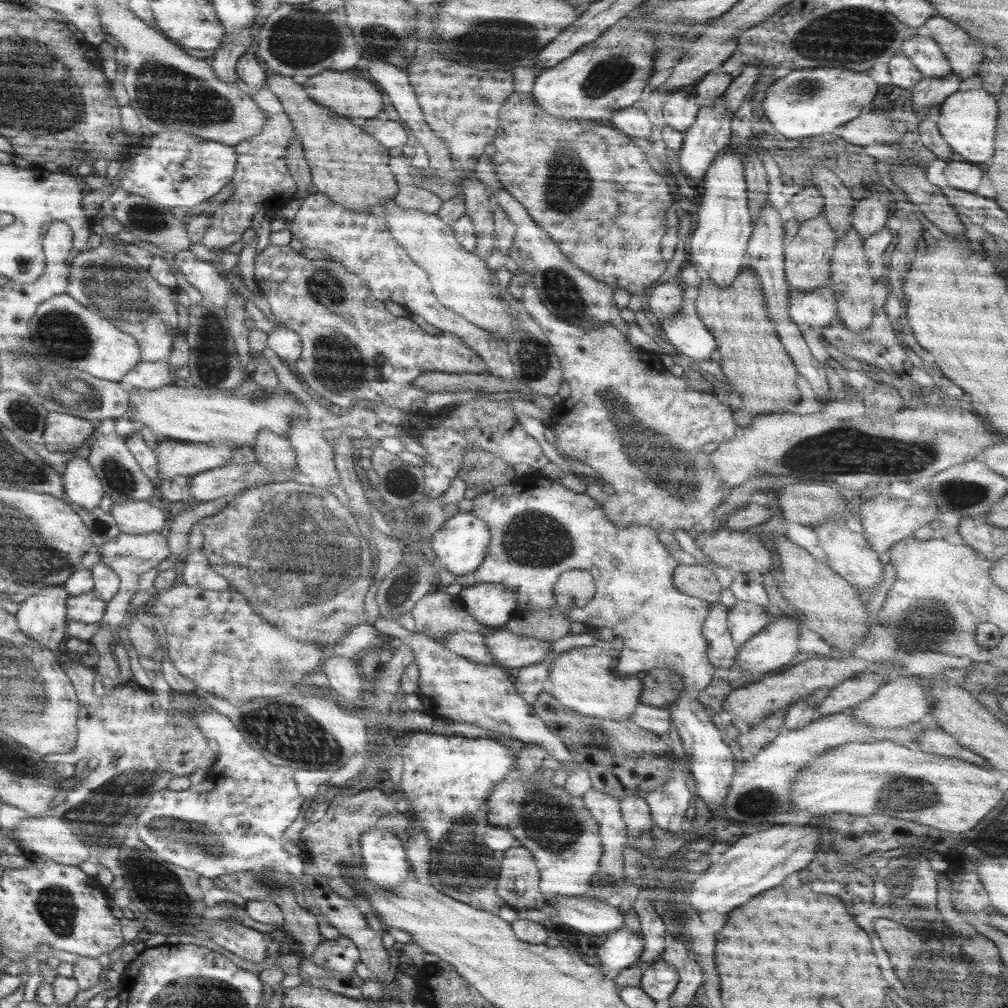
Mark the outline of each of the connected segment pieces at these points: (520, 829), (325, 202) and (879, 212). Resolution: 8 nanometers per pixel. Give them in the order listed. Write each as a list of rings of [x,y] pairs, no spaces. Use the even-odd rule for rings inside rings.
[[[517,753],[513,755],[515,766],[508,780],[496,784],[488,797],[487,821],[508,829],[532,853],[540,870],[538,890],[548,903],[554,898],[586,897],[602,854],[598,823],[580,796],[571,796],[552,780],[536,781],[534,776],[523,780],[517,770]]]
[[[310,192],[300,206],[290,225],[294,245],[309,249],[321,250],[329,259],[339,262],[348,272],[355,274],[367,284],[369,291],[378,300],[392,300],[402,305],[414,315],[422,316],[430,326],[441,332],[448,332],[464,340],[472,350],[485,362],[486,372],[500,380],[517,384],[513,364],[506,345],[498,341],[487,330],[469,323],[462,316],[448,310],[440,304],[432,292],[428,275],[408,256],[386,230],[384,218],[357,215],[341,204],[334,204],[322,194]]]
[[[868,195],[859,199],[853,206],[850,214],[851,226],[865,240],[867,236],[872,236],[875,232],[885,227],[888,220],[887,199],[878,195]]]

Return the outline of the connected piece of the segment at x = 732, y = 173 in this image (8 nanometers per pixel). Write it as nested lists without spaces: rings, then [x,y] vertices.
[[[722,150],[721,154],[715,156],[710,166],[706,169],[703,182],[698,187],[698,222],[691,231],[686,244],[688,262],[695,266],[697,274],[701,279],[710,278],[720,288],[728,286],[743,266],[743,254],[747,247],[750,235],[753,231],[753,218],[748,208],[747,186],[745,183],[745,163],[734,151]]]

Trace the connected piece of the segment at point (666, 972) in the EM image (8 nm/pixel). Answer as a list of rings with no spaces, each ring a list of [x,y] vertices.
[[[662,960],[651,962],[649,965],[644,966],[639,987],[653,1001],[666,1000],[678,984],[678,971],[674,966]]]

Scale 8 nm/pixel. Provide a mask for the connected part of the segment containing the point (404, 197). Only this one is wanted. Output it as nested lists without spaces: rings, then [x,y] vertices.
[[[399,185],[393,201],[401,209],[419,210],[420,212],[437,214],[443,200],[428,190],[413,185]]]

